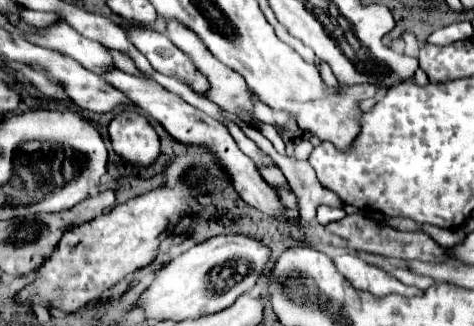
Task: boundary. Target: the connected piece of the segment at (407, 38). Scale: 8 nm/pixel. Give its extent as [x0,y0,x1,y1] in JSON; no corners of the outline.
[402,32,420,57]

